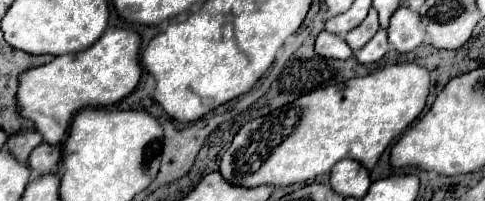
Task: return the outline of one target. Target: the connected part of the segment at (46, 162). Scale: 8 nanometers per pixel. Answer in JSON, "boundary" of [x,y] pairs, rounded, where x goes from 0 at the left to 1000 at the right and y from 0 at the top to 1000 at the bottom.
{"boundary":[[[82,716],[78,736],[66,746],[66,766],[58,786],[58,826],[74,866],[103,866],[103,856],[115,856],[120,796],[124,796],[124,736],[120,726]]]}

